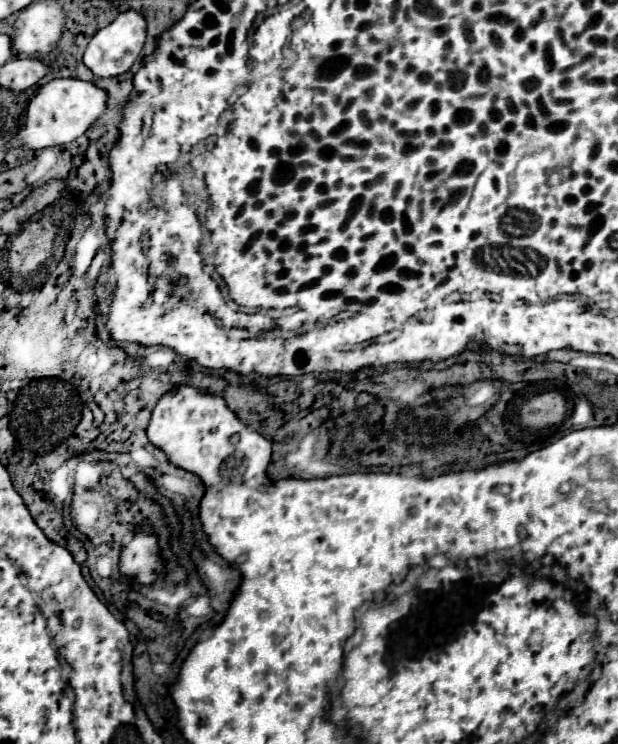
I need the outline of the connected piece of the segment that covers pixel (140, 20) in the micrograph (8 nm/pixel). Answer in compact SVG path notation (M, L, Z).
M130 8L122 14L118 14L112 24L108 24L106 28L102 28L94 34L94 38L90 40L90 44L84 52L84 64L96 76L104 76L104 78L120 76L126 70L130 70L130 66L136 62L136 58L140 56L140 50L144 46L144 40L146 40L146 20L142 16L142 12Z

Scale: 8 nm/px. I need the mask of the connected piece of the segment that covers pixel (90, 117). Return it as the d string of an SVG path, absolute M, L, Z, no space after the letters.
M54 78L36 90L36 96L28 102L26 122L18 130L16 138L26 150L42 150L50 146L64 146L82 136L90 124L106 110L104 90L76 78Z

